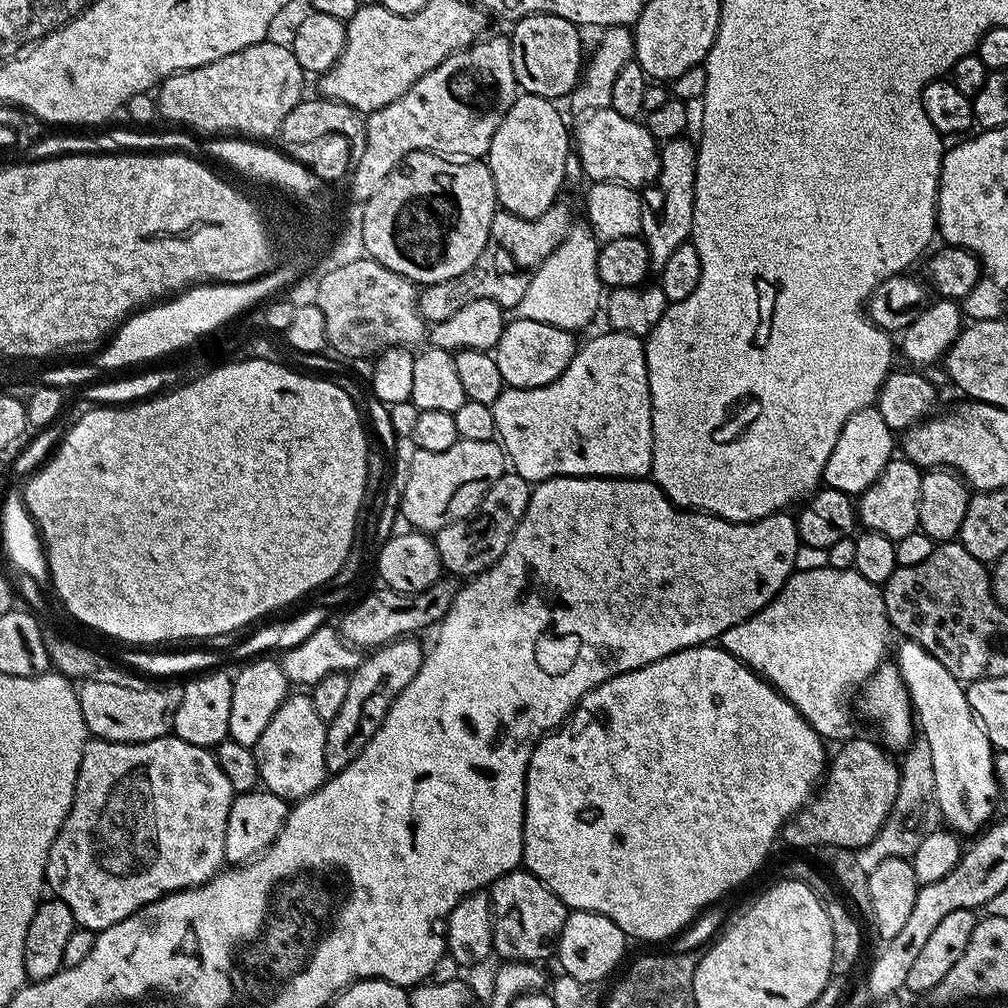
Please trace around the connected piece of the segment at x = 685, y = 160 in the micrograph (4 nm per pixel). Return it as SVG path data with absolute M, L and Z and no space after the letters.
M688 138L667 141L660 148L660 169L654 186L648 186L642 192L642 226L640 236L650 254L652 268L659 270L666 266L670 254L678 246L689 243L694 218L694 178L696 177L697 145Z

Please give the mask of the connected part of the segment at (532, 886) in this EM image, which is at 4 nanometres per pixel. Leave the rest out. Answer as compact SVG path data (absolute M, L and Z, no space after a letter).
M527 870L507 872L490 886L492 902L492 946L495 955L504 962L541 962L558 948L560 931L569 909Z

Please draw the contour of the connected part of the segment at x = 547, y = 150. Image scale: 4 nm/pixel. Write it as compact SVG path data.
M519 93L494 132L486 163L494 178L497 203L503 211L533 220L549 211L566 182L572 154L572 134L553 101Z

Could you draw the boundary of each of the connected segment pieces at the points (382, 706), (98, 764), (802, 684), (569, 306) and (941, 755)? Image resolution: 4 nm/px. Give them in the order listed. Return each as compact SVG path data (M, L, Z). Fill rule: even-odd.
M416 638L391 640L380 648L373 648L361 659L360 665L350 673L350 687L346 693L346 702L338 713L338 718L327 721L326 766L329 773L341 772L362 754L366 742L374 738L378 726L386 718L390 706L410 686L414 674L422 666L426 655L425 645L420 645Z
M175 734L154 738L150 742L141 744L119 744L109 740L89 739L88 743L84 745L82 762L78 766L72 809L69 810L67 818L64 819L64 825L60 827L50 846L50 854L46 862L44 879L50 892L52 888L51 895L55 899L66 902L66 906L70 906L70 914L74 914L79 927L91 928L93 932L99 934L104 929L122 922L127 916L134 914L139 908L150 902L161 900L171 892L180 892L184 888L196 888L200 884L206 883L226 864L224 859L226 818L230 818L233 795L230 778L226 778L222 766L216 761L215 751L202 746L194 746L190 742L182 742L182 738L178 738Z
M821 566L801 570L792 574L765 608L724 631L718 642L781 692L821 739L841 744L856 734L848 702L885 661L892 627L886 614L883 589L867 581L855 569Z
M573 223L564 233L563 240L538 266L530 286L526 286L526 294L522 294L522 302L518 302L514 309L517 320L533 320L546 322L550 326L564 328L567 332L575 333L576 328L584 328L588 324L588 296L592 296L598 289L598 254L600 244L587 223Z
M901 639L899 643L894 662L912 699L915 723L919 731L920 728L924 731L921 732L922 739L930 746L934 803L943 823L951 831L957 834L979 833L993 819L992 811L1000 796L990 738L974 710L970 710L965 685L956 680L954 674L934 658L934 654L922 650L918 642Z

